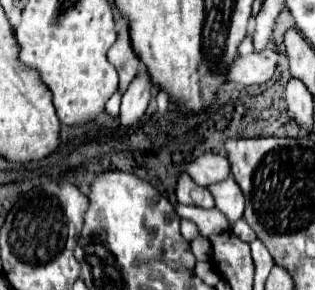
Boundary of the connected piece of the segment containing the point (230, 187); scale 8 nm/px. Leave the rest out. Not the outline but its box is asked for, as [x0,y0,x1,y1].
[210,177,244,225]

